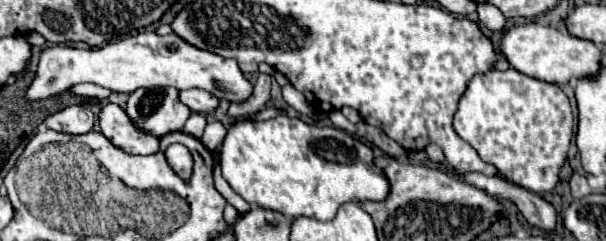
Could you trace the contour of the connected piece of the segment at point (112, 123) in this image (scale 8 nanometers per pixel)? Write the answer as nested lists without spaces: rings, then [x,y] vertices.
[[[107,104],[101,110],[99,126],[101,126],[101,132],[105,134],[105,138],[113,146],[121,148],[125,154],[147,156],[147,154],[157,154],[159,152],[159,140],[161,138],[137,132],[131,126],[125,110],[119,104]]]

